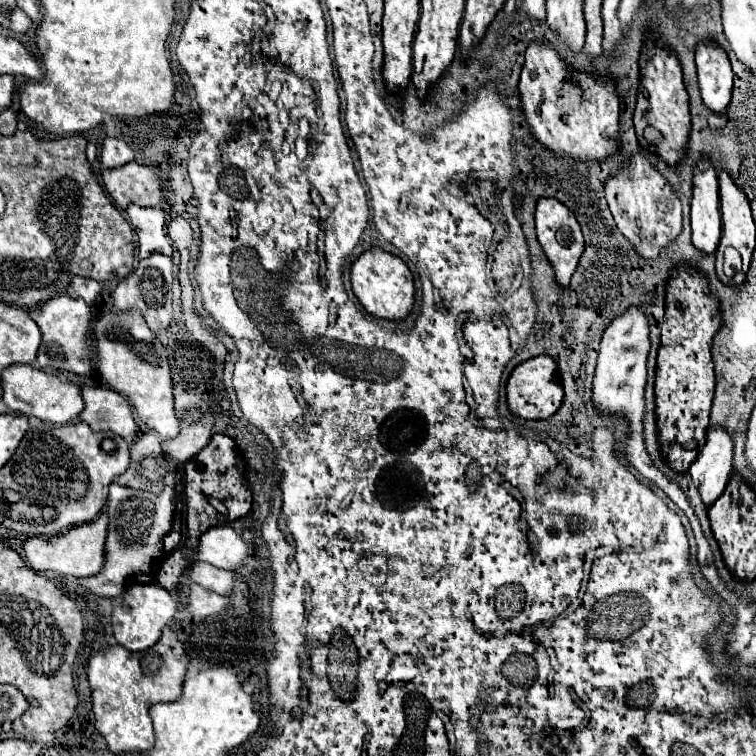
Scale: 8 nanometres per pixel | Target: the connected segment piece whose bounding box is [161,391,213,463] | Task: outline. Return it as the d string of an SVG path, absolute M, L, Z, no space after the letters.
M185 391L175 397L175 415L179 417L181 431L175 439L163 441L161 449L173 461L185 463L209 443L213 413L199 395Z

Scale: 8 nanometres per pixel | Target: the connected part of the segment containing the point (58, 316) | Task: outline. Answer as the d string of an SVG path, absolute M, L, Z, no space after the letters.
M57 295L43 303L41 307L31 309L31 319L41 329L41 345L37 353L37 363L43 369L67 369L77 375L91 375L91 347L87 341L89 321L91 321L91 307L81 299L71 299L67 295Z

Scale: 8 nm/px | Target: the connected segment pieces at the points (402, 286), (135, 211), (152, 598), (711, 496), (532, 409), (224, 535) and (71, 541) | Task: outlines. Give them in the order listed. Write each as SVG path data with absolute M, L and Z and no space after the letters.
M371 247L369 251L361 253L351 263L349 275L351 275L353 293L357 295L357 299L361 301L361 305L365 307L367 313L371 313L375 317L399 321L411 311L415 287L413 287L413 275L403 259L383 251L379 247Z
M129 205L125 213L137 237L139 259L149 257L151 253L163 253L163 255L173 253L171 239L167 237L167 217L163 209Z
M135 583L125 591L121 603L113 607L113 637L119 645L123 645L129 651L145 651L157 643L163 627L173 619L175 611L177 601L171 597L167 589L163 589L157 583Z
M709 425L705 447L699 451L699 457L689 467L693 483L699 487L705 505L711 505L723 493L731 471L733 439L727 435L725 427Z
M537 355L535 359L527 359L517 365L507 383L507 403L511 413L523 419L547 419L551 417L563 403L563 385L557 363L553 363L547 355Z
M209 527L195 549L195 559L211 563L221 569L235 571L237 565L247 557L247 543L231 527Z
M101 513L95 521L77 525L73 529L69 529L63 535L55 535L55 537L31 537L25 541L23 551L27 555L27 563L37 571L55 571L59 575L65 577L91 577L95 573L101 571L103 561L105 561L105 553L103 553L103 545L105 545L105 535L107 535L107 515Z

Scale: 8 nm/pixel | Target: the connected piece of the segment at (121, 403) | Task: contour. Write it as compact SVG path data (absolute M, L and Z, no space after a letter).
M83 389L85 409L81 419L93 431L113 431L125 439L131 439L135 433L135 421L131 405L127 399L113 389Z

